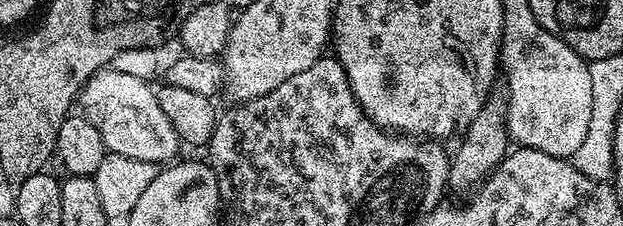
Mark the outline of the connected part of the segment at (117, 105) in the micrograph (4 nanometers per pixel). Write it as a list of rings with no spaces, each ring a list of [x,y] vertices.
[[[110,66],[94,72],[83,85],[81,112],[97,126],[97,134],[101,134],[108,152],[163,166],[180,155],[181,141],[169,118],[161,111],[161,102],[155,97],[156,89],[150,88],[142,78],[142,75],[121,73]]]

